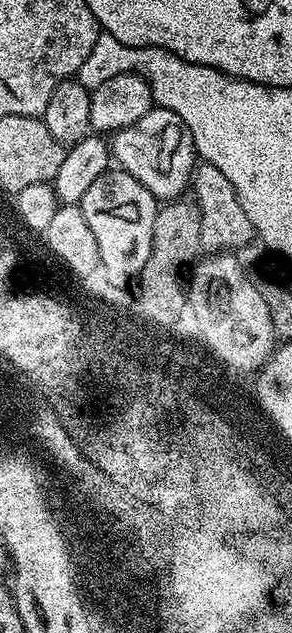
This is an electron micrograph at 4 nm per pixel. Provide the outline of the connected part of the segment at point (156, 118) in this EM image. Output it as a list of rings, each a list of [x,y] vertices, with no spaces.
[[[154,106],[135,125],[116,132],[111,139],[111,159],[120,170],[135,177],[158,201],[177,201],[186,194],[199,156],[193,138],[175,113],[166,107]]]

